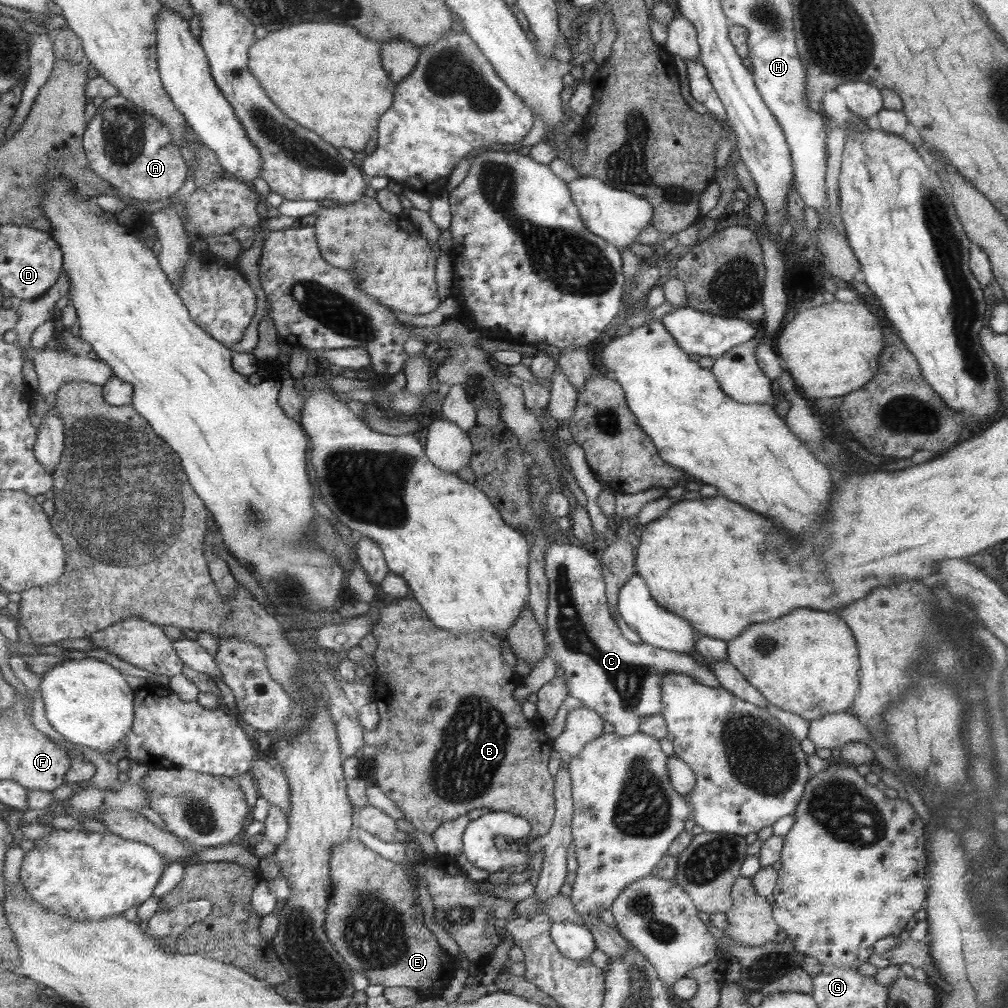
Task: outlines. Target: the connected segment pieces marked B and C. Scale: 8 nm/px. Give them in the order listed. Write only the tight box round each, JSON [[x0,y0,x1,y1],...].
[[365,596,553,839],[544,542,718,738]]

